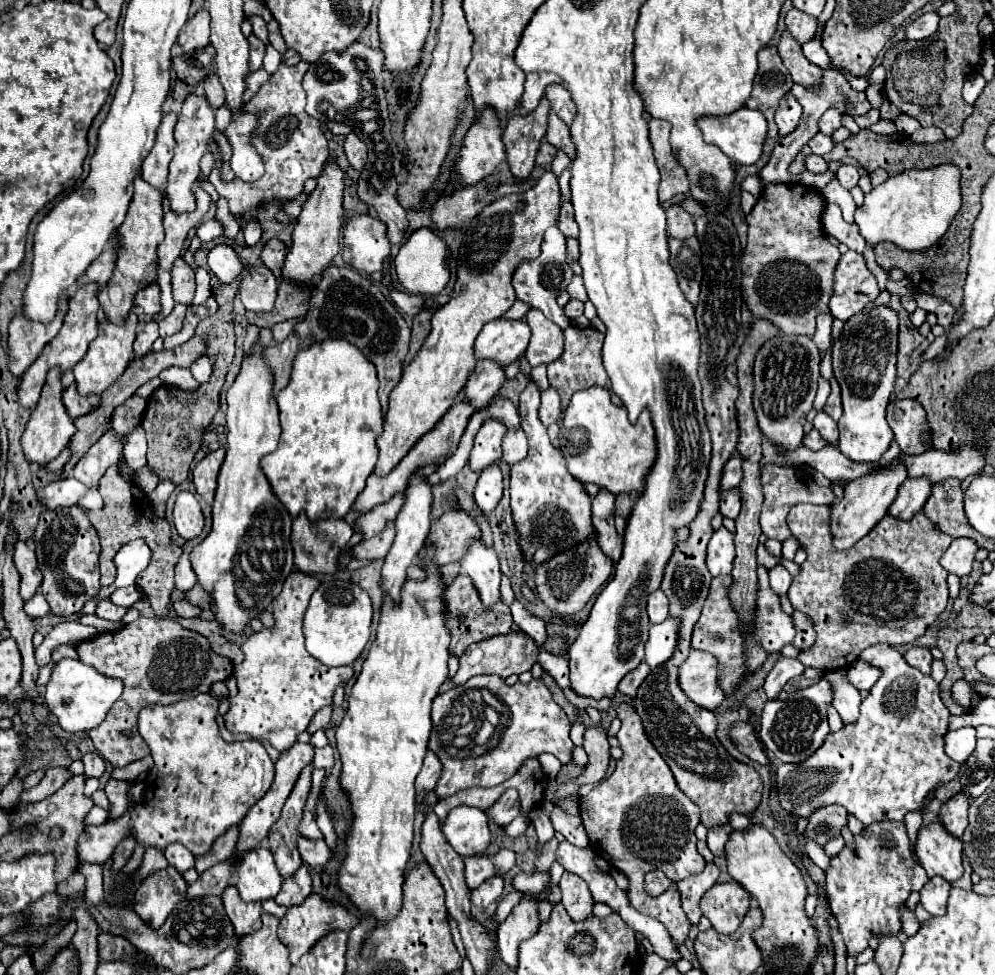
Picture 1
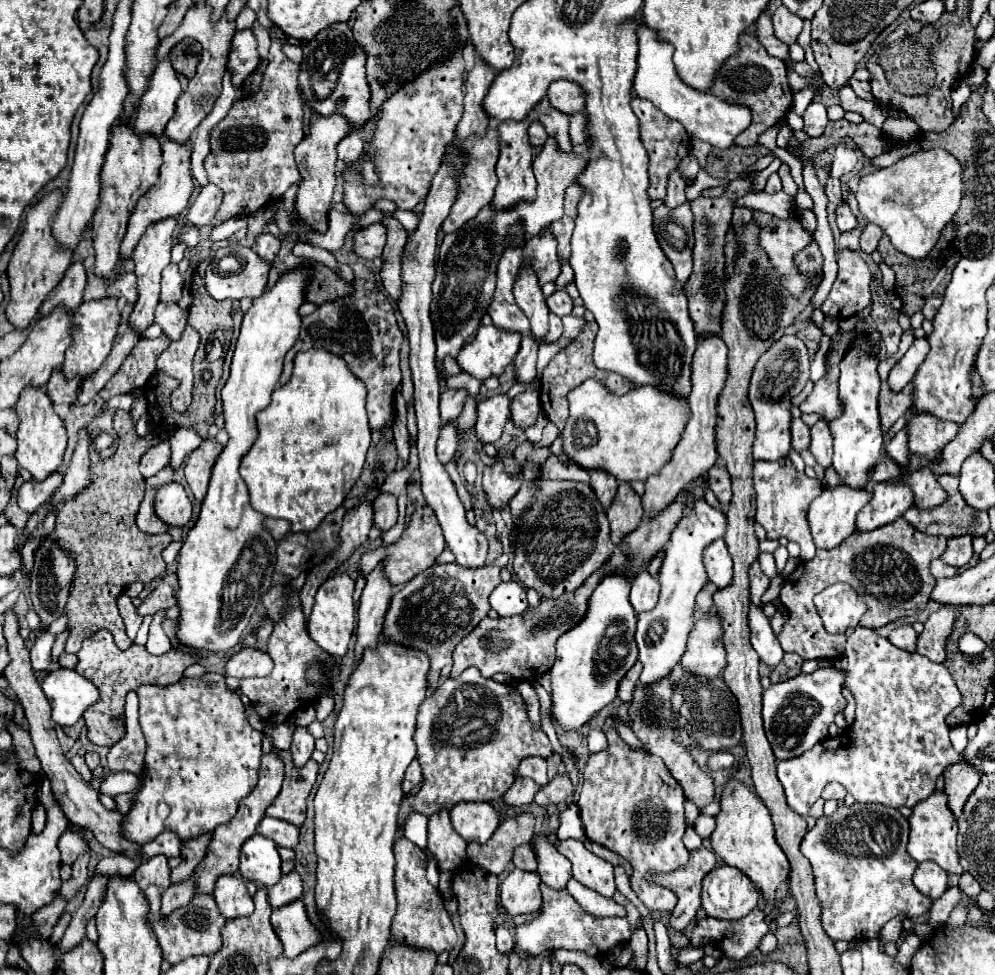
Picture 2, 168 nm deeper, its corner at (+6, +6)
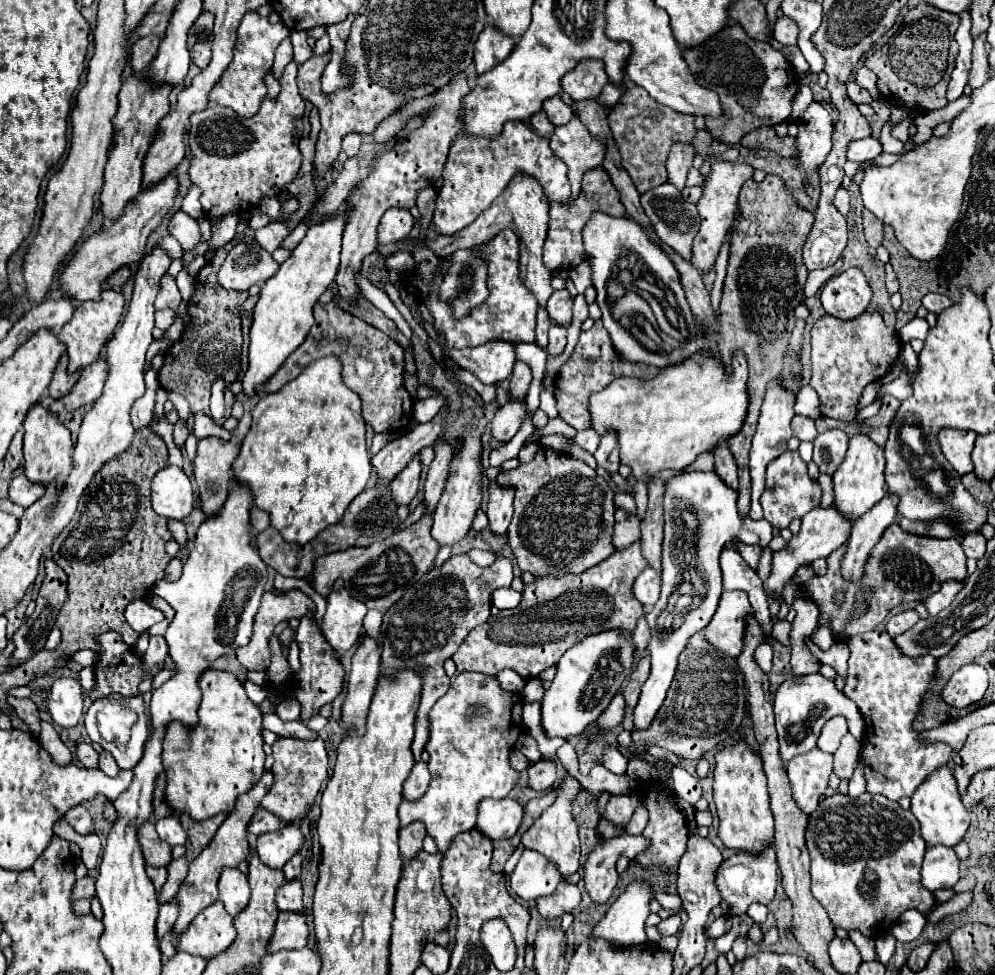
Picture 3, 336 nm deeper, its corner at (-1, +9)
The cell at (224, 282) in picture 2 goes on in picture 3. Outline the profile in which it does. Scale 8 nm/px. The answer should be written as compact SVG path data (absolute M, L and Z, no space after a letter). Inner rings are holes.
M239 241L227 255L225 263L217 273L217 283L223 289L231 291L247 291L251 285L265 283L279 271L279 263L273 257L253 243Z

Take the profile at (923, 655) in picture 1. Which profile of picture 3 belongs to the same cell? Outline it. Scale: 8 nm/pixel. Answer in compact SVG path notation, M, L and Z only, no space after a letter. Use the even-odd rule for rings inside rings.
M913 609L903 611L903 613L899 613L899 615L895 615L895 617L889 619L889 623L887 623L887 633L889 633L891 637L897 637L897 635L909 631L917 621L919 621L917 611L913 611Z

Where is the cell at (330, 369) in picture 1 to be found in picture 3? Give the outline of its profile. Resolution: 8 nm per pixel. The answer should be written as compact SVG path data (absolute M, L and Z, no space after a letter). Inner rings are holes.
M335 355L313 361L295 379L275 393L263 393L253 409L253 425L243 439L241 453L233 463L233 475L253 491L255 505L271 515L271 525L285 541L307 543L319 531L337 523L347 505L365 489L371 475L369 453L365 447L365 419L361 417L361 399L341 377L341 361Z

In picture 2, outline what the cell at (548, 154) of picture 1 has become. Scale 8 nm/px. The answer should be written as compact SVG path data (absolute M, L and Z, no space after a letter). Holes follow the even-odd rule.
M534 120L534 122L530 124L530 128L528 128L528 136L530 136L530 144L532 144L534 148L540 148L540 146L546 142L546 138L548 138L544 126L542 126L538 120Z

